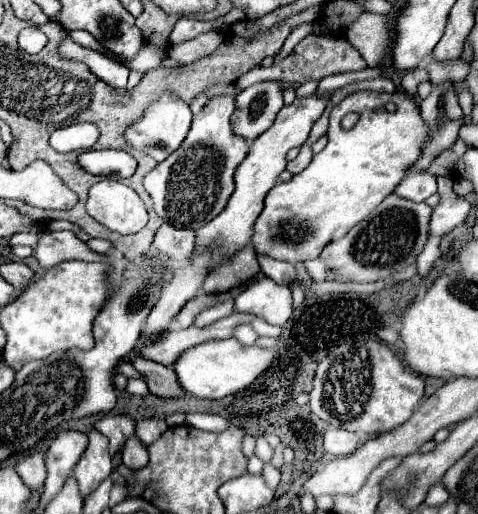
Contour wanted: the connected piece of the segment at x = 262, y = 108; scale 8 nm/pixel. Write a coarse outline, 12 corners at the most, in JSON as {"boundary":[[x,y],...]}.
{"boundary":[[262,82],[236,96],[234,134],[258,138],[284,102],[278,82]]}

